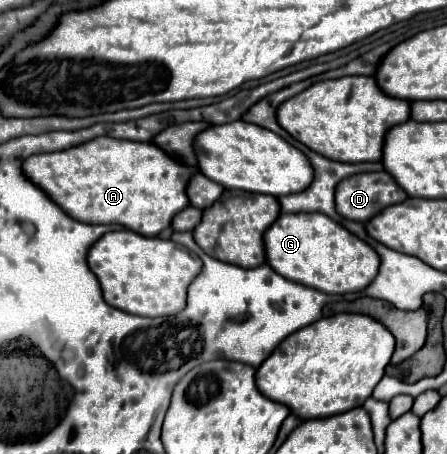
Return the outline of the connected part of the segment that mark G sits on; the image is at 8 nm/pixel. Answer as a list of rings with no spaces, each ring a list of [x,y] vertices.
[[[319,212],[281,214],[263,234],[263,246],[267,264],[275,268],[275,272],[325,294],[359,292],[367,288],[379,270],[379,256],[367,242]]]

